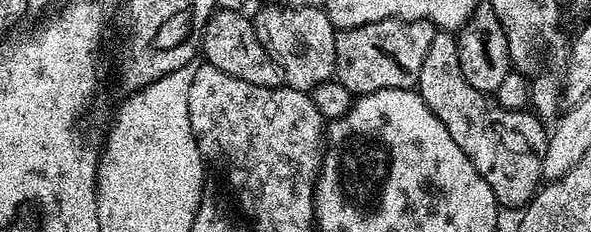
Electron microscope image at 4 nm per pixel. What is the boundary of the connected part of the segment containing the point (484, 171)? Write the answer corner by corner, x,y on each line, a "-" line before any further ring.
451,31
436,32
429,51
425,51
425,63
421,63
417,92
421,99
445,123
445,131
453,135
453,143
465,151
465,155
477,167
481,179
489,183
495,201
504,210
522,210
535,196
544,180
542,160
548,143
548,130
543,130
540,118
530,111
506,109
494,96
469,87
459,66
459,42

